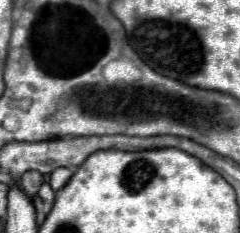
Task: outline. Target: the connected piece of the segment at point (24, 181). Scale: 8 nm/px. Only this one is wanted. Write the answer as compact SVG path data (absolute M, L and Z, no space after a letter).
M29 171L29 173L25 173L25 175L21 177L19 183L23 185L23 189L25 189L31 197L35 197L37 191L39 191L39 187L41 187L41 183L43 183L43 175Z

